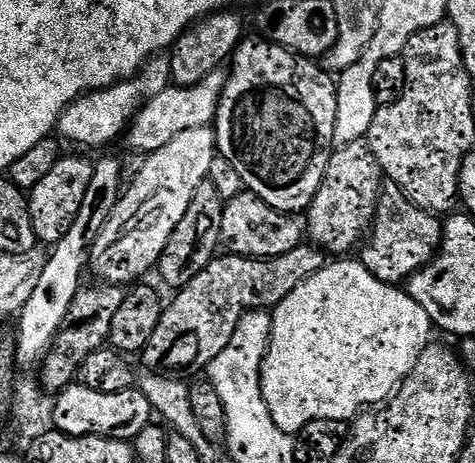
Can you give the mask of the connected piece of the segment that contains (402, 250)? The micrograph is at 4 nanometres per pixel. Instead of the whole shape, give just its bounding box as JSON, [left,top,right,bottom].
[359,193,443,284]

